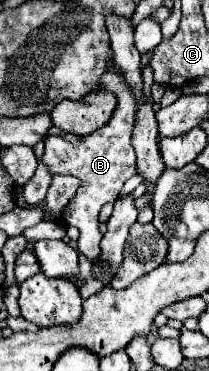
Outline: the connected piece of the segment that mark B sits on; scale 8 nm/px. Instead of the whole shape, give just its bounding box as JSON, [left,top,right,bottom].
[41,59,137,283]

